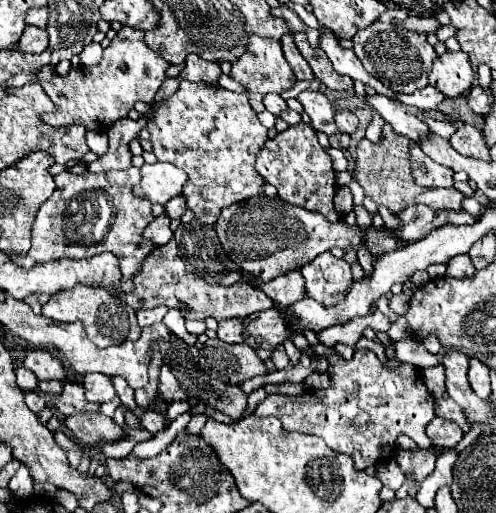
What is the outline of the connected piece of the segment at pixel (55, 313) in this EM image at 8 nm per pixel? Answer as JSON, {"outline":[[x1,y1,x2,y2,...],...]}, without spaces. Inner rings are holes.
{"outline":[[78,284,70,290,62,290,50,298,50,302,42,308,42,316,58,320,58,322,76,322,80,320,88,332,90,342,98,348,106,348,110,344,122,344,126,340,136,342,140,338,140,326,136,322,136,312,116,294,110,294,102,288,90,288,86,284]]}

